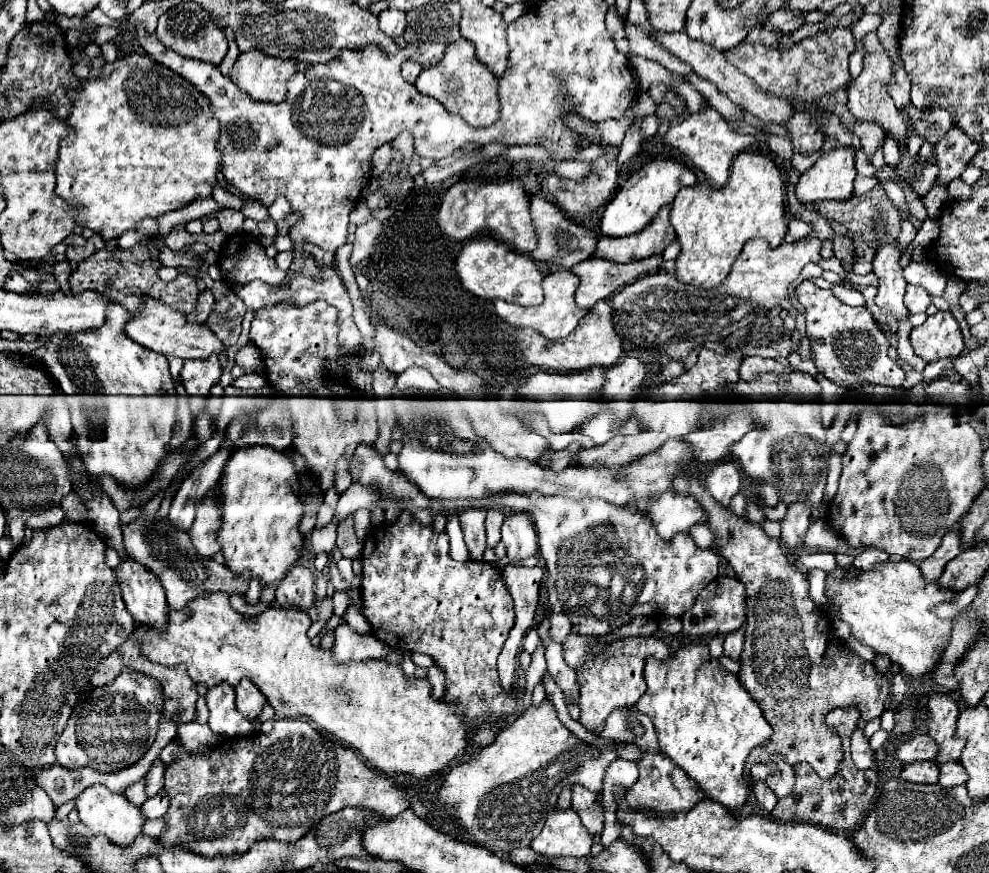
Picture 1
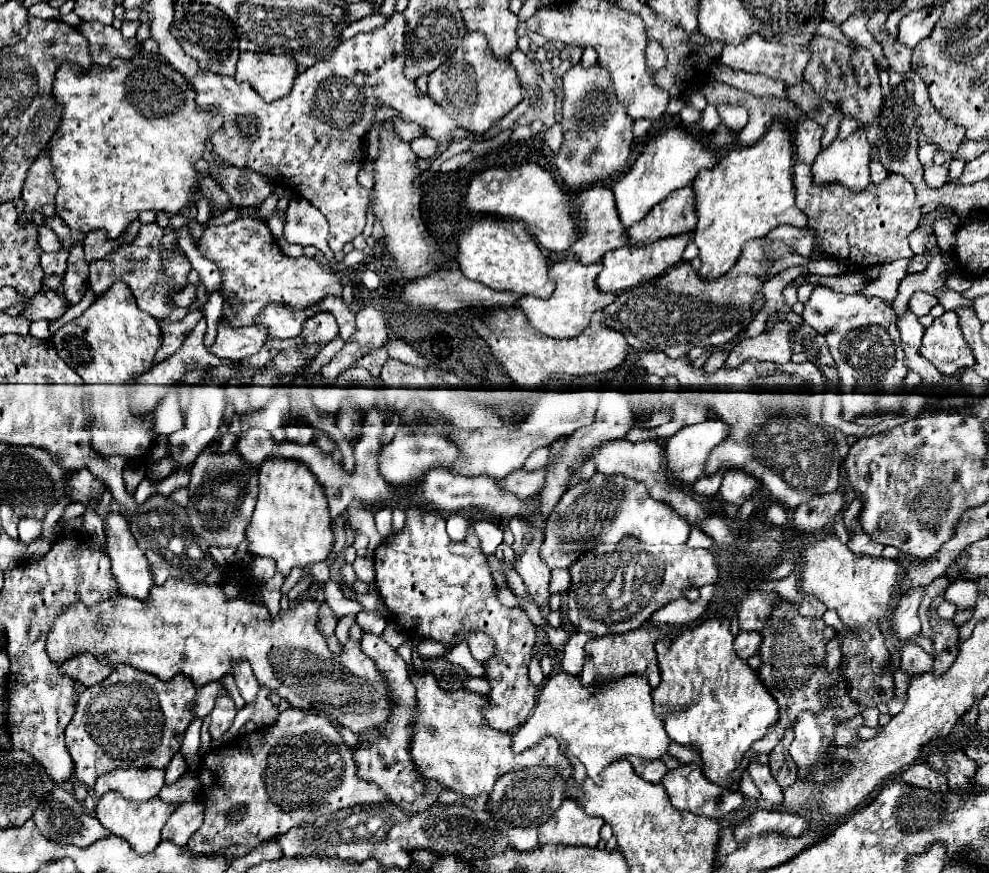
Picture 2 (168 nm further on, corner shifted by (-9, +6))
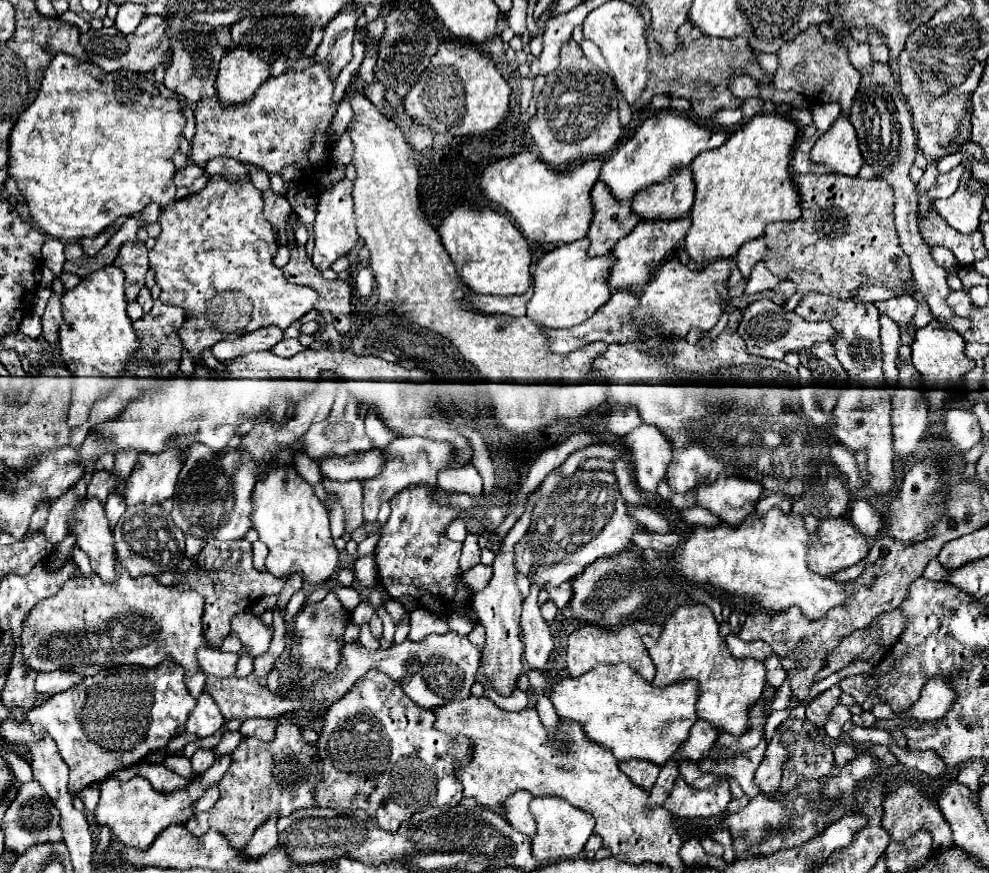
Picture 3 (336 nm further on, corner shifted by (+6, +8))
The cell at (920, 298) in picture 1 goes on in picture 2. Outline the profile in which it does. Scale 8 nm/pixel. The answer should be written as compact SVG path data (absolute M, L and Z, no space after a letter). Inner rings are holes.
M917 291L911 299L909 299L909 307L911 311L921 317L921 315L927 315L929 309L937 303L937 297L931 295L931 293L925 293L925 291Z

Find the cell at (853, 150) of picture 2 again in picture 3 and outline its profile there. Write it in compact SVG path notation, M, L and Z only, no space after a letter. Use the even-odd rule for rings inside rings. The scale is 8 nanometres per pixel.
M840 117L814 145L810 159L832 167L840 175L858 175L862 167L862 155L858 149L856 131L848 117Z

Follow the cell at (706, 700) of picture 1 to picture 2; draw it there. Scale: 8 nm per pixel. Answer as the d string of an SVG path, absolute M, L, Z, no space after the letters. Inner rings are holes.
M709 617L699 627L687 629L671 647L657 643L655 651L661 669L661 683L651 693L655 713L663 717L665 731L673 741L693 747L701 755L703 775L721 787L729 787L729 775L739 769L749 747L777 723L775 699L769 697L767 689L759 681L759 675L747 665L747 661L741 661L735 655L733 635L725 617Z

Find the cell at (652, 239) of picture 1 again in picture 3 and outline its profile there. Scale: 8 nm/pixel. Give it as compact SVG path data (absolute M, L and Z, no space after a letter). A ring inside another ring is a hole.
M680 167L664 183L656 183L634 195L632 209L642 219L674 219L690 213L694 203L694 179L690 167Z

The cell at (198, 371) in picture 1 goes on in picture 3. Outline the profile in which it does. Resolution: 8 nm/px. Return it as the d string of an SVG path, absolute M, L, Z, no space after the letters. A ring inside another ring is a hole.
M172 439L168 451L160 455L138 455L136 467L122 491L126 505L156 505L170 499L180 473L180 453L176 439Z

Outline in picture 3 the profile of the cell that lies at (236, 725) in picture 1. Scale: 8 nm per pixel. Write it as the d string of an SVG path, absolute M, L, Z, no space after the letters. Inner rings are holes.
M202 693L196 709L192 711L192 715L186 721L184 731L194 733L198 737L208 737L208 735L214 735L222 727L222 723L224 723L224 717L218 705L214 703L214 699L208 693Z

